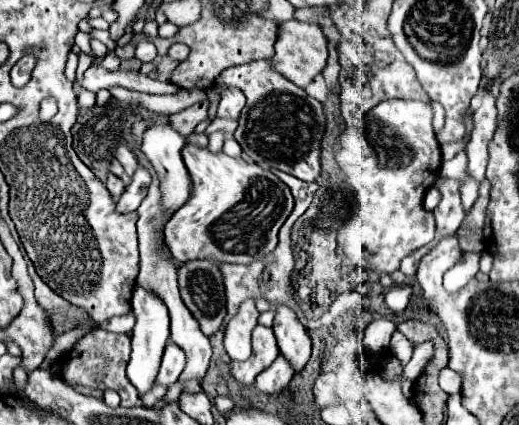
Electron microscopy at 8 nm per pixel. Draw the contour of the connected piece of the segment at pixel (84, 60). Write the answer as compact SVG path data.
M80 51L79 63L76 72L76 79L74 84L76 86L80 86L82 81L82 77L84 75L84 71L90 67L94 63L94 57L92 55L88 55L88 53L84 53L84 51Z

